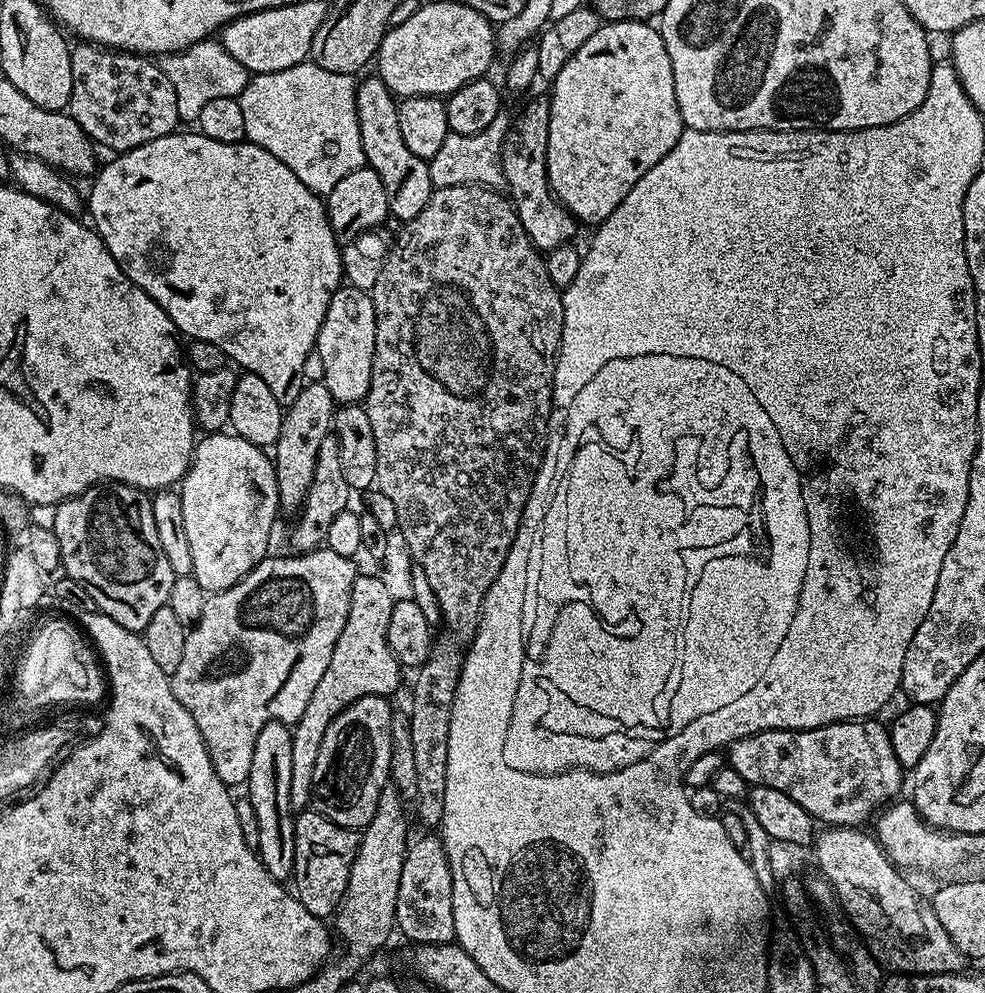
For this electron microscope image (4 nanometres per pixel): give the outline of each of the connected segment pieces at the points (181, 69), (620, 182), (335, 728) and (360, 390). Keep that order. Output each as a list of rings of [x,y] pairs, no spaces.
[[[217,39],[200,40],[182,53],[169,53],[159,57],[159,68],[177,95],[178,114],[181,121],[194,122],[211,99],[222,97],[239,97],[250,79],[248,68],[240,62]]]
[[[643,20],[604,22],[601,23],[597,33],[587,39],[586,44],[581,49],[569,55],[558,76],[551,81],[550,88],[552,88],[552,96],[550,95],[548,100],[550,134],[548,135],[548,149],[546,150],[548,184],[552,187],[556,199],[564,205],[564,209],[575,216],[581,225],[599,226],[606,218],[610,218],[610,214],[614,214],[614,210],[618,210],[622,198],[626,198],[626,194],[630,194],[630,190],[636,185],[638,178],[642,178],[642,174],[646,174],[646,170],[650,170],[650,166],[658,166],[658,162],[662,162],[662,158],[666,158],[666,154],[670,154],[670,150],[674,150],[678,138],[684,133],[684,119],[678,110],[678,98],[674,94],[674,70],[670,66],[670,54],[666,54],[664,39],[660,37],[659,31],[651,23]]]
[[[383,696],[362,698],[342,710],[342,714],[330,722],[322,738],[312,775],[314,804],[338,826],[363,830],[370,818],[374,818],[378,798],[390,780],[393,709],[393,705]]]
[[[341,286],[330,298],[330,306],[322,318],[322,326],[318,330],[315,349],[323,361],[323,383],[330,390],[332,399],[337,405],[360,404],[370,390],[370,378],[374,366],[374,346],[376,345],[376,315],[371,295],[362,289]]]

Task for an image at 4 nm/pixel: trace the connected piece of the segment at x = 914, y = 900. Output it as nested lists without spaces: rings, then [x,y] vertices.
[[[824,826],[815,833],[814,849],[816,848],[816,864],[815,867],[823,872],[826,878],[830,878],[830,882],[836,891],[837,901],[842,905],[843,911],[846,913],[849,920],[852,921],[852,927],[856,929],[864,938],[864,943],[872,950],[873,956],[880,961],[881,965],[887,966],[888,964],[900,974],[923,974],[926,976],[937,976],[939,972],[964,972],[966,966],[966,958],[958,950],[958,946],[954,946],[954,942],[950,938],[950,934],[946,934],[946,930],[942,930],[942,922],[938,922],[938,914],[934,914],[932,909],[932,901],[927,895],[923,896],[910,881],[907,880],[905,873],[897,868],[888,855],[884,853],[883,848],[880,846],[879,840],[875,835],[869,834],[868,836],[856,826]]]

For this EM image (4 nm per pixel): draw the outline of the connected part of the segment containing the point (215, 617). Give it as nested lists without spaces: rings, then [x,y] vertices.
[[[321,546],[315,552],[287,555],[269,555],[259,564],[255,564],[234,586],[209,595],[206,606],[202,610],[202,618],[196,624],[191,625],[186,638],[186,650],[182,653],[182,663],[178,665],[178,670],[174,670],[170,678],[172,698],[188,711],[190,718],[194,718],[196,730],[202,734],[204,739],[204,749],[210,754],[212,773],[218,774],[221,784],[247,785],[250,762],[254,762],[254,742],[258,742],[258,733],[262,731],[262,726],[266,726],[271,720],[295,726],[298,718],[302,718],[302,710],[306,710],[306,702],[310,702],[310,694],[314,694],[314,686],[318,686],[322,674],[326,674],[326,666],[330,666],[330,654],[334,654],[334,642],[338,642],[338,634],[342,634],[342,626],[346,626],[346,618],[350,610],[350,590],[358,575],[355,564],[357,561],[351,556],[334,554],[334,550],[330,550],[327,546]]]

